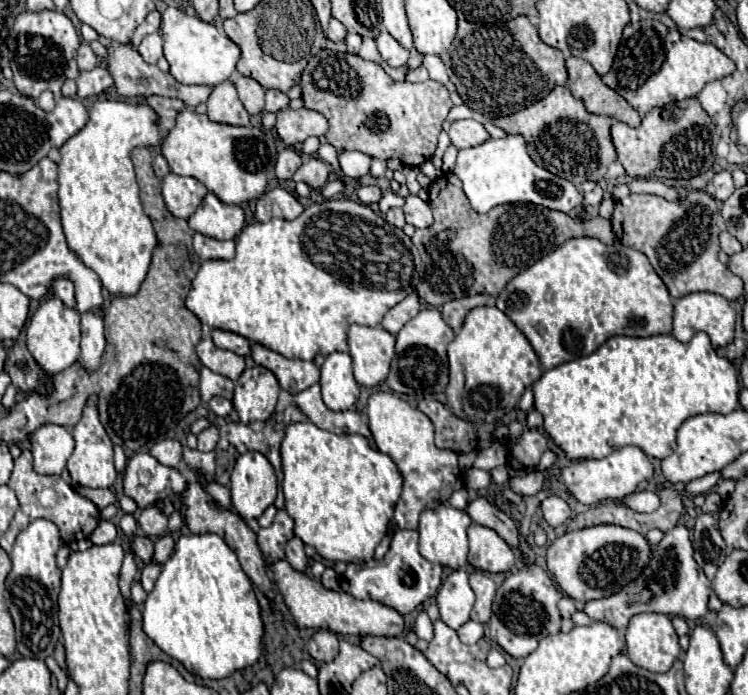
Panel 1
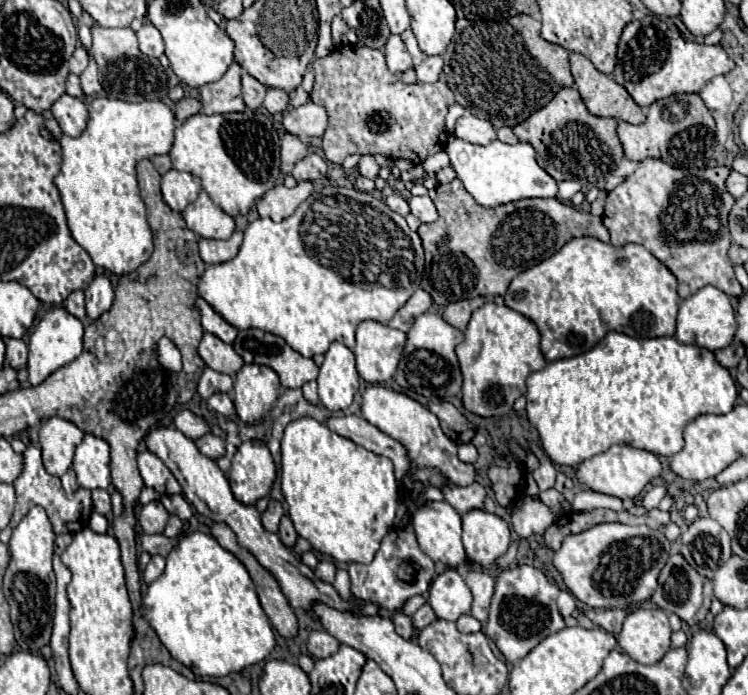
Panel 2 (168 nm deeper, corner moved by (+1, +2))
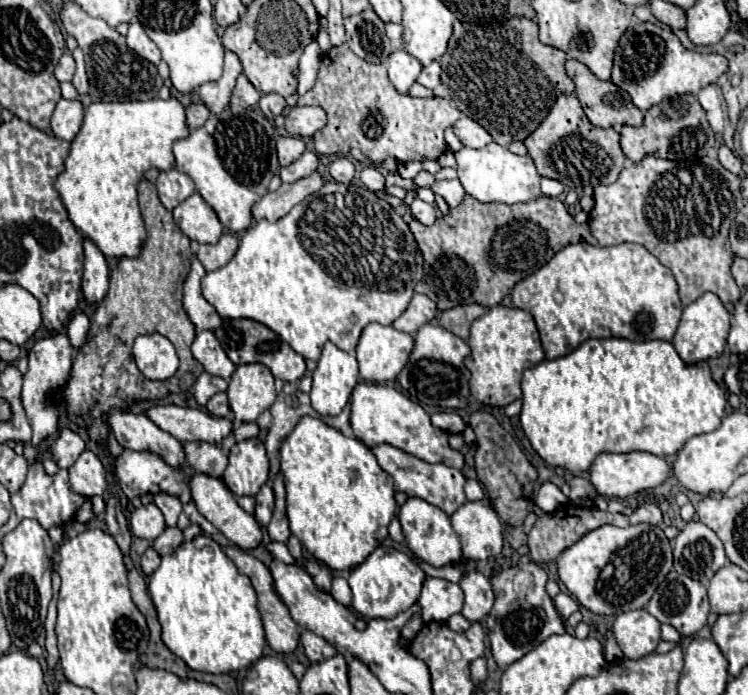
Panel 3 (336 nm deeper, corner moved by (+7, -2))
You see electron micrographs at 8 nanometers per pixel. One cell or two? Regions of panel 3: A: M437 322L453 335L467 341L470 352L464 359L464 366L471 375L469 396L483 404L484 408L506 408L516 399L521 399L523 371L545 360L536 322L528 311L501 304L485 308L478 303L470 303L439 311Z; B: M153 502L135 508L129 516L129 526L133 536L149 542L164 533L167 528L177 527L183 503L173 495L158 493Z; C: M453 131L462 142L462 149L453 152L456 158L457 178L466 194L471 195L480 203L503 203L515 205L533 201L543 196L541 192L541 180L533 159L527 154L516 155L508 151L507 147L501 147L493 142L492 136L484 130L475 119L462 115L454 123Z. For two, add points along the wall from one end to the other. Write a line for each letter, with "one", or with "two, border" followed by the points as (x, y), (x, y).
A: two, border (487, 308), (470, 324), (467, 340)
B: two, border (153, 501), (161, 512), (164, 524), (167, 527)
C: two, border (492, 142), (488, 142), (481, 148), (463, 146)

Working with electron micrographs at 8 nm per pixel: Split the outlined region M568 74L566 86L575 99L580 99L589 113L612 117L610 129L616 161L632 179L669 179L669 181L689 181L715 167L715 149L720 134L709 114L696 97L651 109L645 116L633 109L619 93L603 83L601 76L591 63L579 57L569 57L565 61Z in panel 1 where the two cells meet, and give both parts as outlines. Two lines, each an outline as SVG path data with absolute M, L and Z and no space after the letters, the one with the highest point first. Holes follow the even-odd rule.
M579 57L565 61L568 74L566 86L575 99L580 99L589 113L612 117L629 127L639 127L642 116L619 93L603 83L591 63Z
M696 97L651 109L642 116L639 127L629 127L621 121L613 120L610 129L616 161L632 179L669 179L669 181L689 181L715 167L715 149L720 134L709 114Z

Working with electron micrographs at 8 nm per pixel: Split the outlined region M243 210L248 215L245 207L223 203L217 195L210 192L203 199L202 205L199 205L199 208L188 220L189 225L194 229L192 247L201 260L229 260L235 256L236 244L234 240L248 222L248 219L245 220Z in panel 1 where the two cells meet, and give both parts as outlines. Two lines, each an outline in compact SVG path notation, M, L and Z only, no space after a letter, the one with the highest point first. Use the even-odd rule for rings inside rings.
M210 193L203 199L202 205L199 205L199 208L196 209L195 213L191 215L190 220L188 220L189 225L194 229L194 232L201 233L203 235L207 235L207 237L213 237L213 239L219 240L235 240L238 233L242 231L243 227L246 226L248 219L245 220L245 210L248 215L245 207L239 205L228 205L227 203L223 203L217 195Z
M194 232L192 247L201 260L229 260L235 256L236 244L234 240L219 240Z

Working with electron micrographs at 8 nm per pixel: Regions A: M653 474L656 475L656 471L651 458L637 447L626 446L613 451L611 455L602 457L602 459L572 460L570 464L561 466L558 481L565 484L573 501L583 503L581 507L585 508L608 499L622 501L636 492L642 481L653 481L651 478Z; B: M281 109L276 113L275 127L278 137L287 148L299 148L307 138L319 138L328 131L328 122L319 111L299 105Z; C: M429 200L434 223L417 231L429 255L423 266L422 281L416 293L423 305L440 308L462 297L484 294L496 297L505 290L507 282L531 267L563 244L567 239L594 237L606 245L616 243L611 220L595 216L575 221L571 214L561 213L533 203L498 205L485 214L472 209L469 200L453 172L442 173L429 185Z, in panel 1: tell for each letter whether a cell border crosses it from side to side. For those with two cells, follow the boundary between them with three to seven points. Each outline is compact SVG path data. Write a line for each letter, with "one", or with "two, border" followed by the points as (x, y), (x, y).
A: one
B: one
C: one

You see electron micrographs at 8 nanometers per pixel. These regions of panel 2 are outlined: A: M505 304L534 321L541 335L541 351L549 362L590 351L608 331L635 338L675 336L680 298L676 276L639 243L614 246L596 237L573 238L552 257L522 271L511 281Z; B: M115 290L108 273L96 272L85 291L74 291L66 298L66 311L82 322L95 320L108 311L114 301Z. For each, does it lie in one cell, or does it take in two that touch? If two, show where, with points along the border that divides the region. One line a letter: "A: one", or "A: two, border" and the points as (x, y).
A: one
B: two, border (83, 291), (84, 306), (87, 320)

